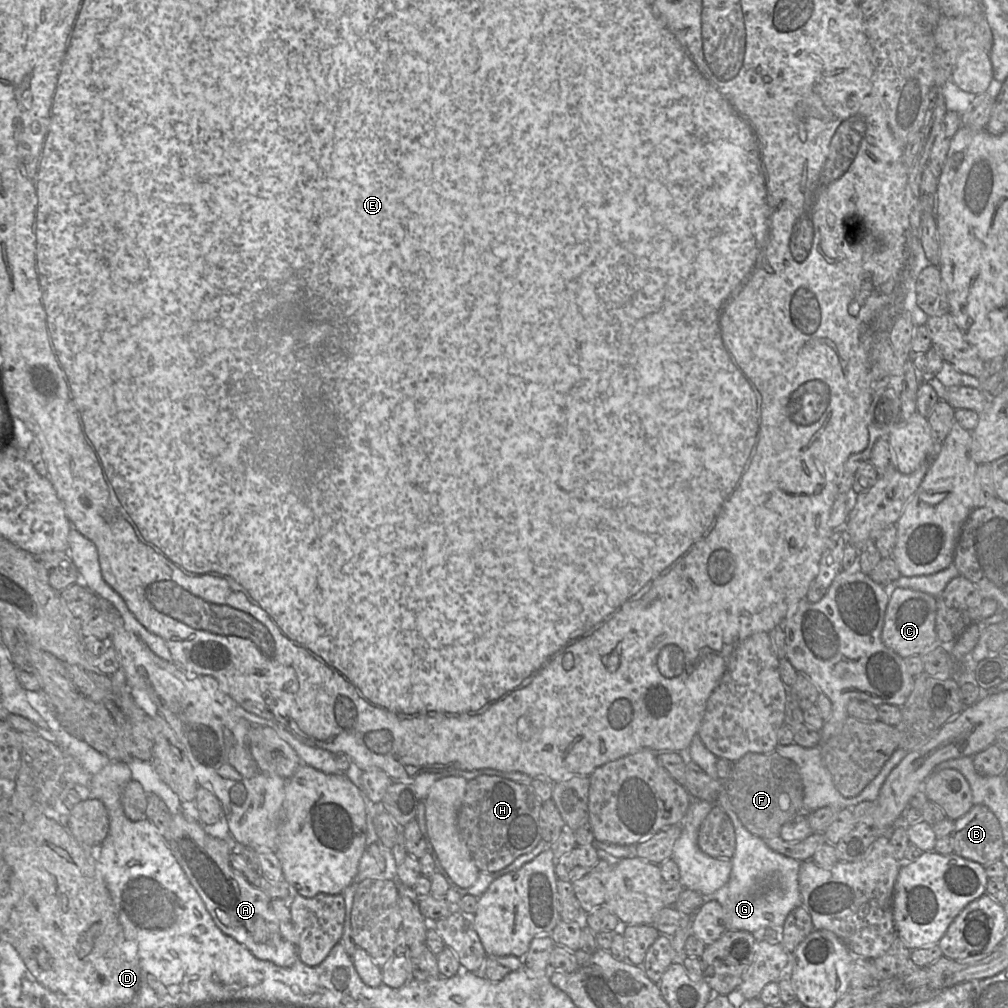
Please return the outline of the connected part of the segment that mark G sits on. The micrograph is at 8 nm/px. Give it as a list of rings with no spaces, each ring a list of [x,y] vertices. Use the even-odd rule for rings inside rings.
[[[721,782],[715,805],[720,806],[729,816],[736,845],[728,883],[720,889],[719,894],[705,898],[714,898],[722,905],[726,930],[745,930],[752,933],[759,929],[782,928],[787,915],[794,908],[801,906],[798,883],[801,862],[773,851],[762,838],[749,832],[738,819]],[[771,878],[775,880],[774,885],[765,893],[758,893],[758,883]]]

